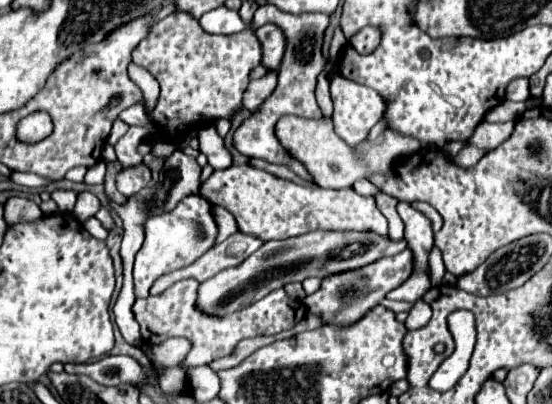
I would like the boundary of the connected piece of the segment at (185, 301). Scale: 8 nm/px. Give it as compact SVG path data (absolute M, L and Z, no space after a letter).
M184 279L168 287L164 293L150 295L146 299L136 299L132 305L132 313L140 325L144 343L158 344L172 337L184 337L192 341L192 349L183 362L184 369L210 365L212 361L230 355L238 345L238 341L246 337L276 335L284 329L290 329L296 323L296 309L290 305L290 299L283 288L272 291L270 295L266 295L264 299L256 301L254 305L242 311L224 317L200 313L200 309L196 307L196 297L198 297L198 281Z

